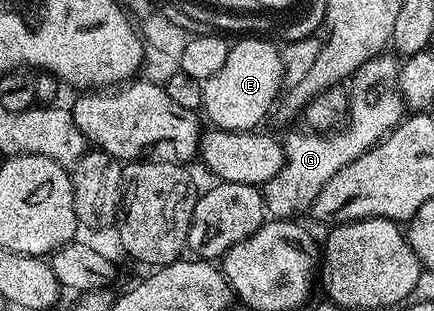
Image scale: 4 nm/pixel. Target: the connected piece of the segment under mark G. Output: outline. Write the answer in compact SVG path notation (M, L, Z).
M391 53L377 55L374 59L365 61L365 65L358 67L349 80L349 101L345 125L326 133L316 133L314 130L302 129L303 131L295 131L288 139L284 138L282 140L283 168L270 181L262 184L261 187L263 206L266 214L272 220L294 220L296 217L299 217L302 211L303 213L310 212L312 205L314 205L314 199L318 197L321 189L325 188L326 182L335 173L342 169L343 166L349 165L359 155L370 151L375 144L387 138L394 128L403 122L405 118L405 104L403 93L399 86L400 66L400 60Z

